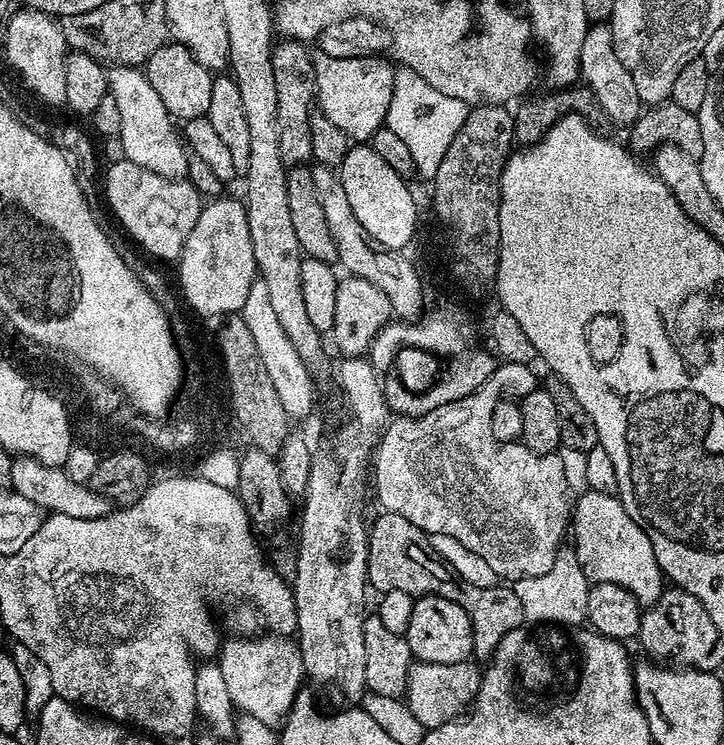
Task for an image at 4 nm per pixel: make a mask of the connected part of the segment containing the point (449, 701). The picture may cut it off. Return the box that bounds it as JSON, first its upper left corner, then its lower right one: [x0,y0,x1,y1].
[403,659,482,729]

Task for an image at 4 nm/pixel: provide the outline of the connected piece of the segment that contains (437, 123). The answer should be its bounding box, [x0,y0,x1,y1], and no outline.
[387,70,469,178]

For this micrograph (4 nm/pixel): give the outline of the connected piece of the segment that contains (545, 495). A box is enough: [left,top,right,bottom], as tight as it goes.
[374,363,574,582]

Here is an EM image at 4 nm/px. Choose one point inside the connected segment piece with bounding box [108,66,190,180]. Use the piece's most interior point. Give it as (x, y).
(148, 134)

